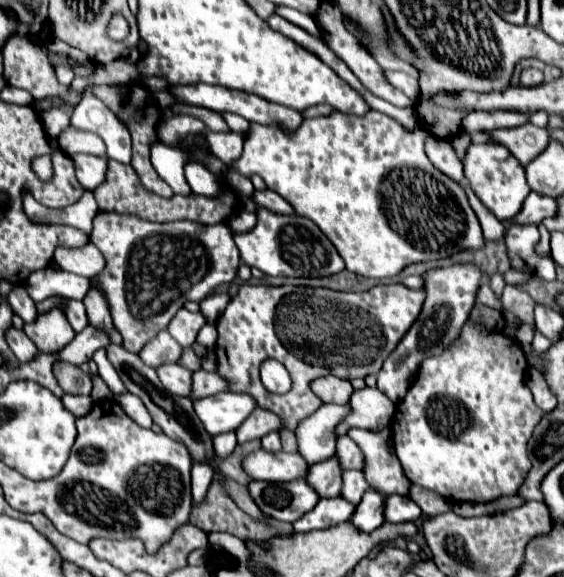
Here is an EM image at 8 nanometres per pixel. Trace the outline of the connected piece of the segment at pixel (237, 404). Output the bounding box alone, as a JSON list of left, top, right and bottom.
[194,391,256,437]

